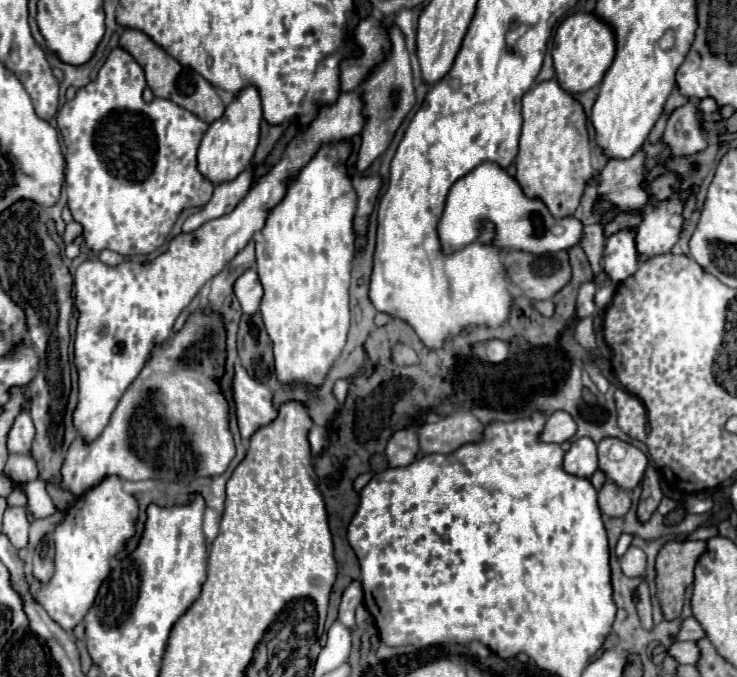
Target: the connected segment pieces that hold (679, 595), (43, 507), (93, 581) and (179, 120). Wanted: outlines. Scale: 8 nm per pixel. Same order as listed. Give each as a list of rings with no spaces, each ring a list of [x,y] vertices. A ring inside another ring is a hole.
[[[668,542],[656,558],[656,586],[662,612],[672,620],[682,610],[684,590],[694,582],[696,560],[706,552],[706,542]]]
[[[28,482],[28,484],[22,484],[22,488],[28,494],[28,508],[36,518],[48,518],[56,514],[56,506],[48,496],[44,482]]]
[[[108,476],[84,496],[78,496],[56,526],[56,572],[48,584],[38,584],[38,580],[30,578],[30,592],[66,632],[72,632],[72,628],[86,616],[100,584],[110,572],[108,560],[134,536],[136,518],[136,498],[122,490],[122,480],[118,476]]]
[[[114,48],[100,68],[98,78],[80,88],[74,100],[68,100],[58,110],[58,128],[66,144],[68,208],[74,220],[82,224],[84,242],[92,252],[108,248],[128,258],[148,256],[168,240],[184,208],[204,206],[214,192],[214,186],[196,168],[196,152],[208,124],[178,104],[172,104],[172,100],[154,98],[150,104],[144,102],[144,88],[144,70],[128,52]]]

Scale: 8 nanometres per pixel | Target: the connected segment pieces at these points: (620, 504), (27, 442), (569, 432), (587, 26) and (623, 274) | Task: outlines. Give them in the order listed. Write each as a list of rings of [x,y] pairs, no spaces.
[[[606,482],[598,492],[598,506],[602,514],[610,518],[622,518],[630,508],[630,494],[614,482]]]
[[[20,410],[20,414],[14,418],[12,430],[8,432],[8,452],[16,452],[16,454],[30,454],[32,450],[32,440],[34,440],[36,428],[32,422],[30,412]]]
[[[558,410],[548,418],[548,422],[544,426],[544,432],[542,432],[542,440],[562,444],[562,442],[570,440],[574,434],[576,434],[574,418],[568,412]]]
[[[576,12],[570,14],[554,34],[554,68],[560,86],[568,92],[586,92],[600,84],[616,54],[614,30],[594,14]]]
[[[616,232],[610,240],[606,240],[604,272],[616,286],[638,270],[638,250],[634,238],[634,232]]]

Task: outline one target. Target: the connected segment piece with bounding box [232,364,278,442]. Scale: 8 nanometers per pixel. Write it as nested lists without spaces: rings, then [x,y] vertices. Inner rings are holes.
[[[240,364],[234,366],[232,398],[244,442],[248,442],[260,426],[270,424],[278,414],[278,410],[272,406],[272,392],[264,384],[252,380]]]

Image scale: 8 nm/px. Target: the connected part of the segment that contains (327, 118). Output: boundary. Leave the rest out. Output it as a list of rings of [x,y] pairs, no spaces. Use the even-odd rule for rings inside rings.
[[[342,92],[336,104],[322,108],[318,118],[306,128],[306,132],[296,136],[296,140],[288,146],[284,158],[244,196],[244,200],[228,216],[210,220],[194,236],[192,234],[176,236],[174,240],[170,240],[168,250],[152,258],[148,264],[142,264],[138,260],[124,260],[122,264],[110,268],[102,264],[100,260],[88,260],[78,266],[74,274],[74,292],[76,292],[74,308],[78,310],[78,328],[76,328],[76,340],[74,340],[74,362],[78,370],[78,404],[72,414],[72,422],[74,422],[78,436],[84,442],[92,442],[94,438],[102,434],[118,400],[122,398],[126,388],[134,382],[134,378],[140,374],[140,370],[144,368],[152,348],[170,338],[176,318],[192,302],[198,290],[218,272],[222,272],[224,266],[236,256],[236,252],[240,252],[240,248],[248,244],[254,232],[264,226],[268,208],[274,208],[284,198],[286,182],[316,154],[316,148],[320,148],[320,144],[352,138],[362,132],[362,126],[364,126],[362,108],[364,108],[364,102],[358,92]]]

